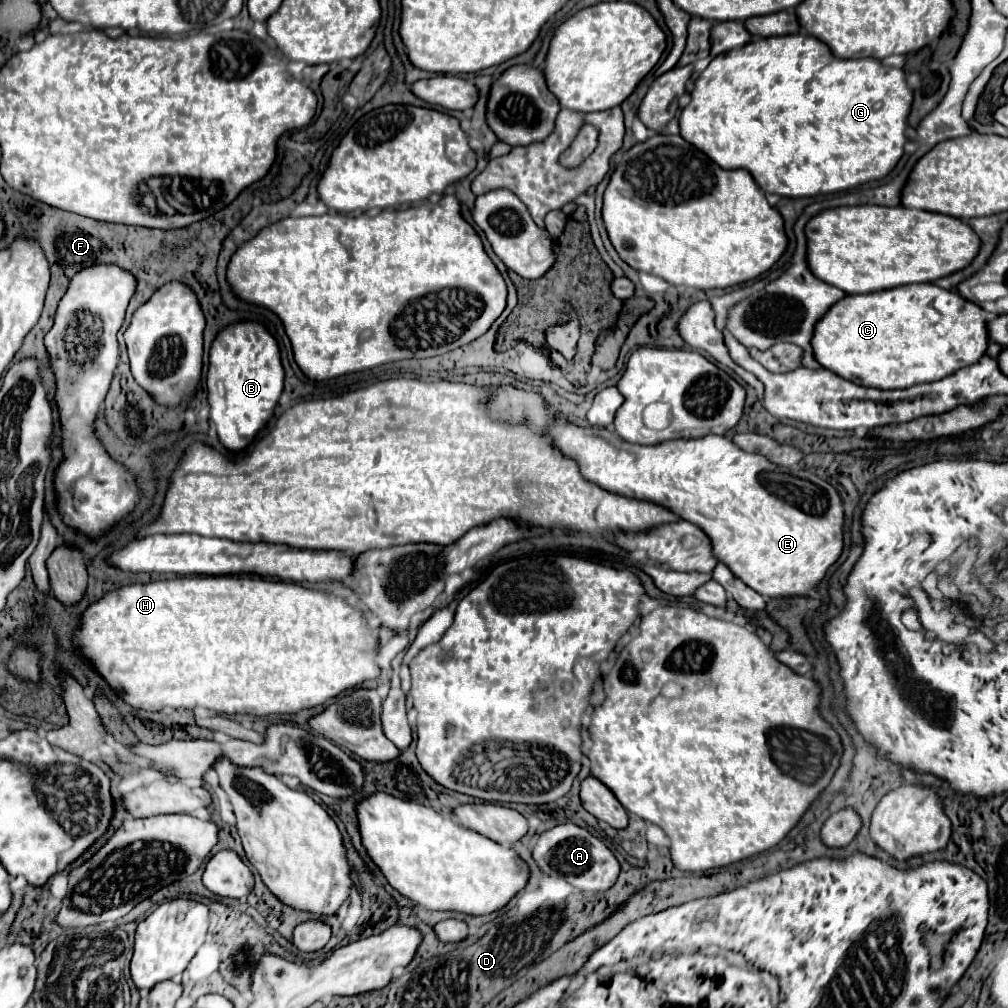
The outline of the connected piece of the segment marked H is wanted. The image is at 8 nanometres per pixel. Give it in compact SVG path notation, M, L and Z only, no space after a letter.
M178 577L168 581L150 581L144 585L130 585L122 587L118 591L106 593L102 599L92 603L84 615L82 615L82 629L76 633L78 645L82 655L86 655L96 671L120 693L120 697L144 711L160 711L164 707L206 707L216 713L246 713L246 715L274 715L274 713L298 713L302 709L312 709L318 705L328 703L330 699L336 699L340 695L346 695L354 689L358 689L364 681L374 681L380 677L380 665L376 663L378 657L378 631L372 629L364 621L364 611L358 607L352 607L344 597L340 595L328 595L320 593L302 585L294 583L282 583L282 581L266 581L258 577Z

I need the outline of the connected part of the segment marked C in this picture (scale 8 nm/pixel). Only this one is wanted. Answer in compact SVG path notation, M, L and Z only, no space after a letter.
M934 283L902 285L866 295L846 295L816 321L810 343L814 359L838 377L864 387L904 389L938 381L976 363L988 347L986 313Z

